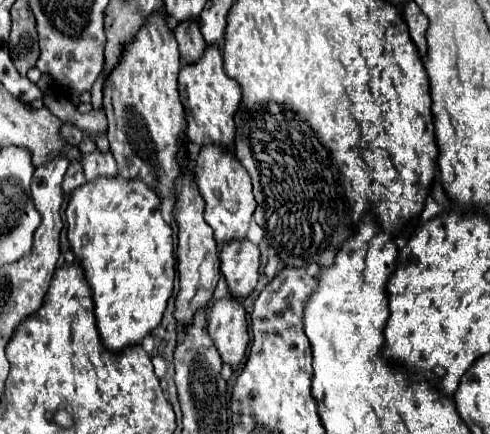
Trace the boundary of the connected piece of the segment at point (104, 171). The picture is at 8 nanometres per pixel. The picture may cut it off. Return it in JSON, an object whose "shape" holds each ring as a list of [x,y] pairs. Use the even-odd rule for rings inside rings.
{"shape":[[[98,150],[84,156],[84,174],[88,182],[94,182],[98,178],[114,178],[116,176],[116,162],[108,154],[100,154]]]}

